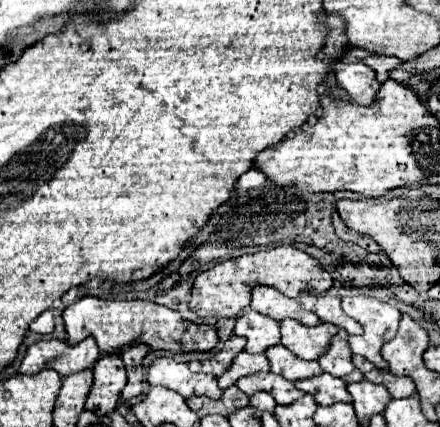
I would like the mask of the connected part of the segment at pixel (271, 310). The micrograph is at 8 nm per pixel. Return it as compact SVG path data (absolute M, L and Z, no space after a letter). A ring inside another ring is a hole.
M256 286L252 290L250 308L260 314L266 314L278 322L284 318L294 318L306 326L314 326L320 322L318 316L314 316L314 312L304 310L296 298L288 298L270 286Z

